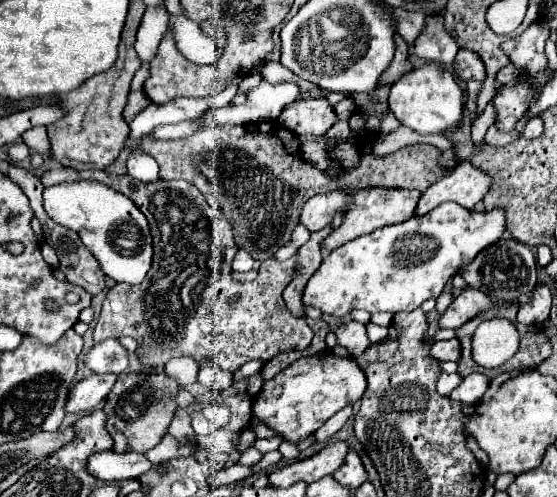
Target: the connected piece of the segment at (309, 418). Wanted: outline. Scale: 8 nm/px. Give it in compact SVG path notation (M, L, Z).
M328 349L324 355L296 359L296 363L264 383L258 397L254 399L252 411L260 421L278 431L286 441L296 443L298 439L318 431L342 407L356 403L364 395L364 391L366 375L360 365L350 357L340 357Z

